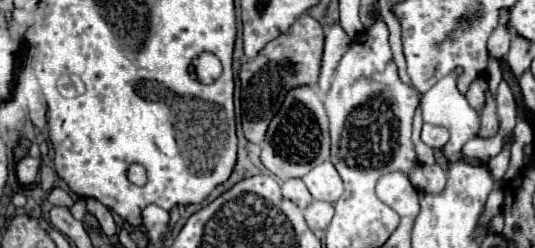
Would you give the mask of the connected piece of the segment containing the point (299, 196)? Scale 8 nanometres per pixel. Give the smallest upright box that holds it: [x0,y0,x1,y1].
[282,179,312,209]

